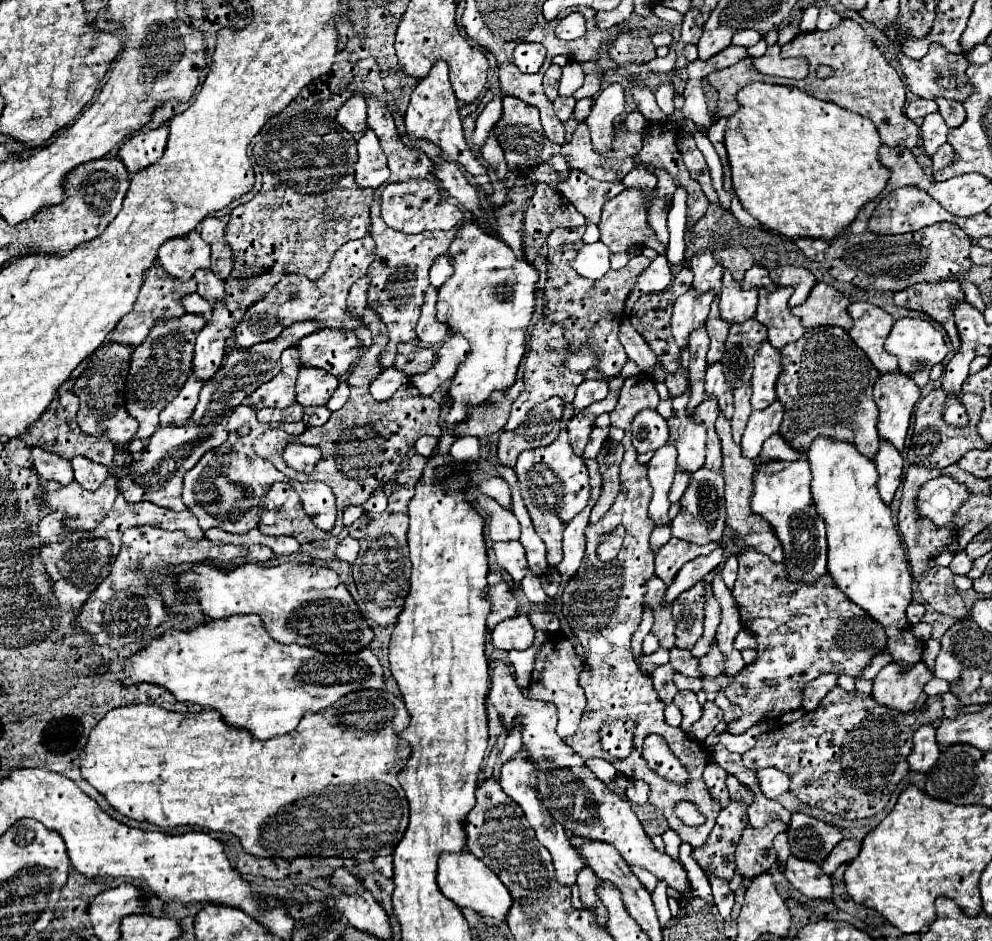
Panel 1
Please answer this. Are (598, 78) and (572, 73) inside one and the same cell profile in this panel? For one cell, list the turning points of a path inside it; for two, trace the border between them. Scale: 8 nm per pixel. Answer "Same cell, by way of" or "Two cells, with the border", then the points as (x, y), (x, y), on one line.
Two cells, with the border (573, 96), (574, 93), (583, 85), (583, 78), (585, 76), (586, 69)

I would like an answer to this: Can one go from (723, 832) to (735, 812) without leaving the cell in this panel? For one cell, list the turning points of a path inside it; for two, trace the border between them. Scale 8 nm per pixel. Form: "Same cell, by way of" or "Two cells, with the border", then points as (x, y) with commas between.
Same cell, by way of (731, 833)

